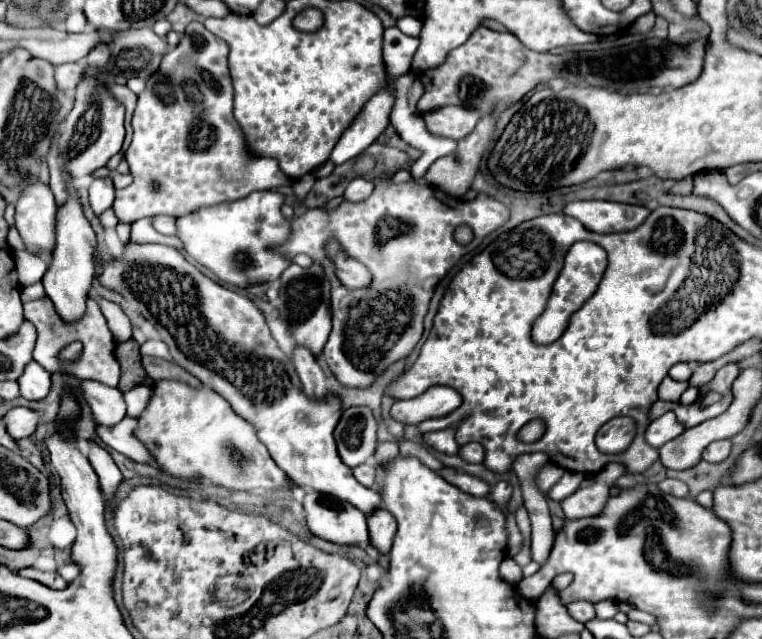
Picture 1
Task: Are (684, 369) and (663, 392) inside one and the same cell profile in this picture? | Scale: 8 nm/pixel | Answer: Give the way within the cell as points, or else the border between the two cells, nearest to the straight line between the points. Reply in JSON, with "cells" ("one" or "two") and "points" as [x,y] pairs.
{"cells":"two","points":[[668,375],[671,378],[673,378],[673,380],[677,380],[678,382],[689,382]]}

